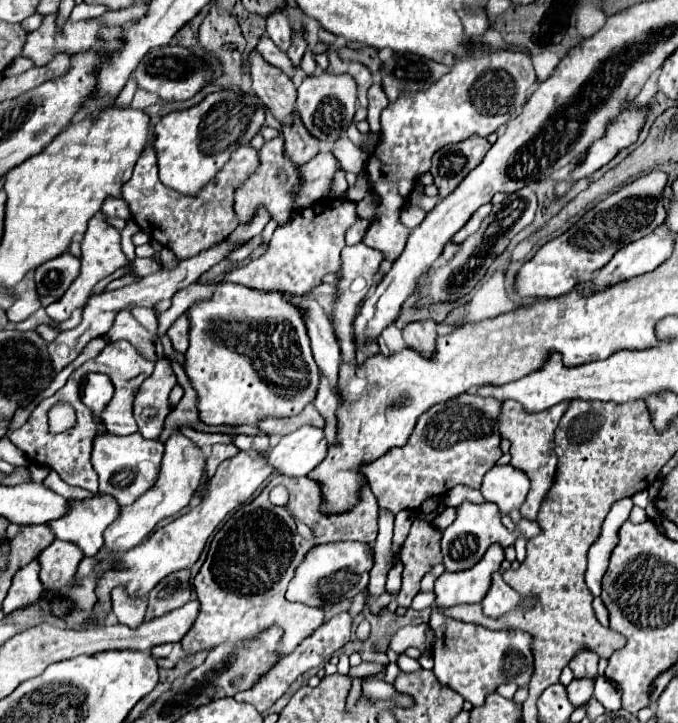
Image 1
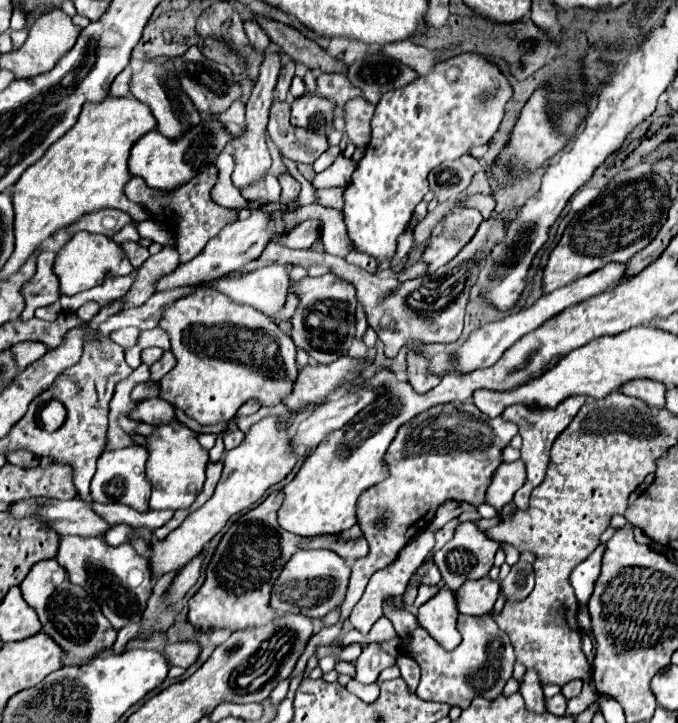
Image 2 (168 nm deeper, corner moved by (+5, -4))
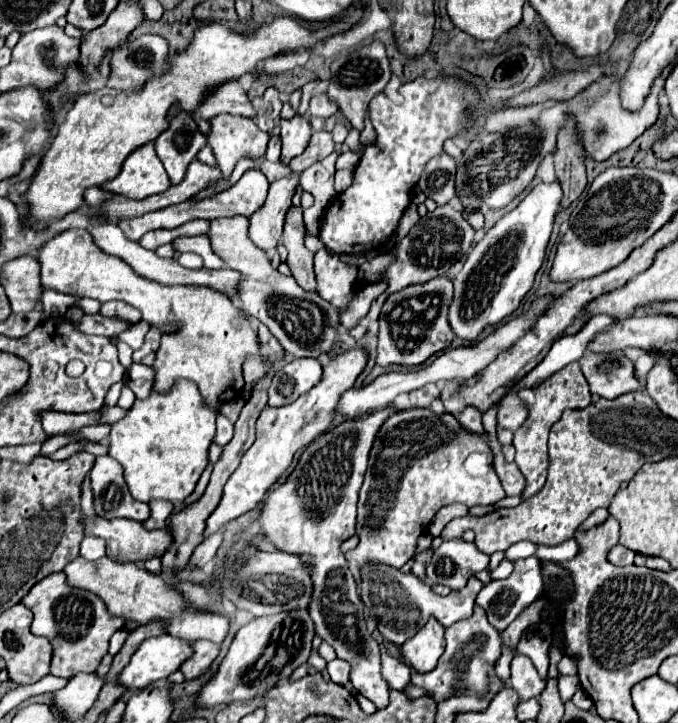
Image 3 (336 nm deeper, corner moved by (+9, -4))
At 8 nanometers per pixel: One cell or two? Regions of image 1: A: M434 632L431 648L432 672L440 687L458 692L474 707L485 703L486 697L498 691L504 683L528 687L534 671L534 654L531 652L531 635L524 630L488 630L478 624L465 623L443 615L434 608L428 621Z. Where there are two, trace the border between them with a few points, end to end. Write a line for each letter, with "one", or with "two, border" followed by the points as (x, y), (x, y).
A: one

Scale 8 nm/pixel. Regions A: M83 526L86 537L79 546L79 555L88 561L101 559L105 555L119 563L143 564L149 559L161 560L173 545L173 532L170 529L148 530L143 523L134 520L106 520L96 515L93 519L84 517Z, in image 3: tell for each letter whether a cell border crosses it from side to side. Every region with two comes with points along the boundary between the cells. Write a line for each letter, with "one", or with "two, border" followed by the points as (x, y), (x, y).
A: two, border (86, 536), (96, 535), (100, 537), (104, 541), (105, 554)

